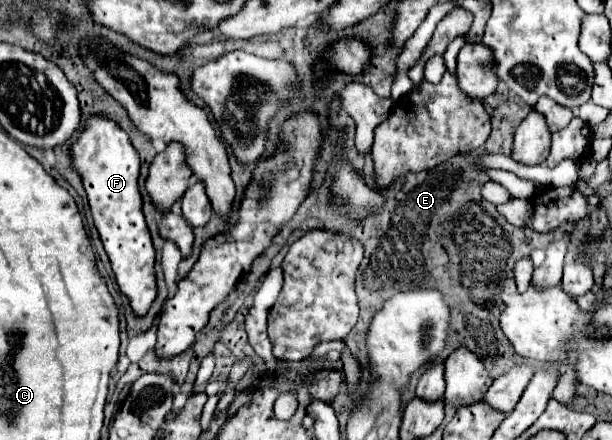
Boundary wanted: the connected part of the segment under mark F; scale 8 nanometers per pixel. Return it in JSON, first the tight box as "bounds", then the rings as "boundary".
{"bounds":[70,114,156,316],"boundary":[[[92,114],[78,140],[70,146],[72,170],[80,174],[88,196],[94,226],[100,232],[104,250],[112,262],[116,284],[130,300],[136,316],[144,316],[156,298],[156,252],[142,214],[142,198],[138,192],[138,152],[130,144],[128,134],[110,118]]]}

